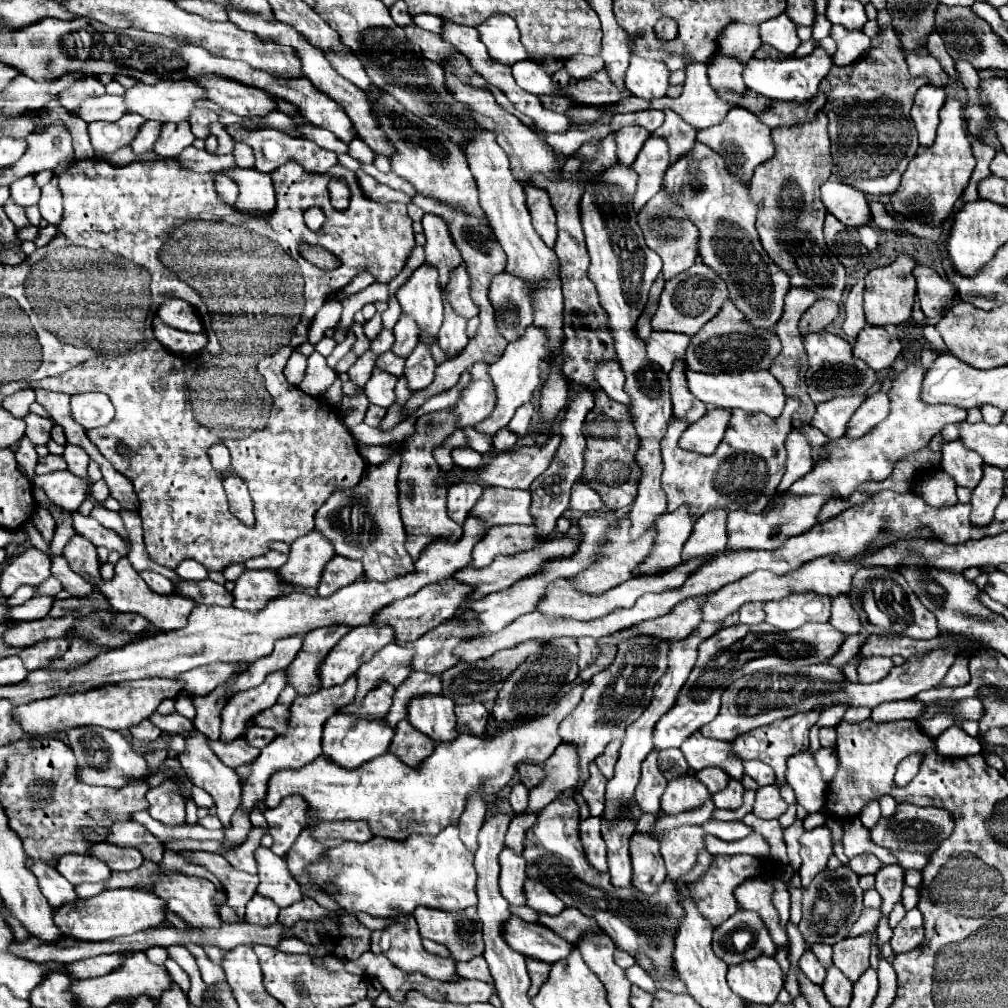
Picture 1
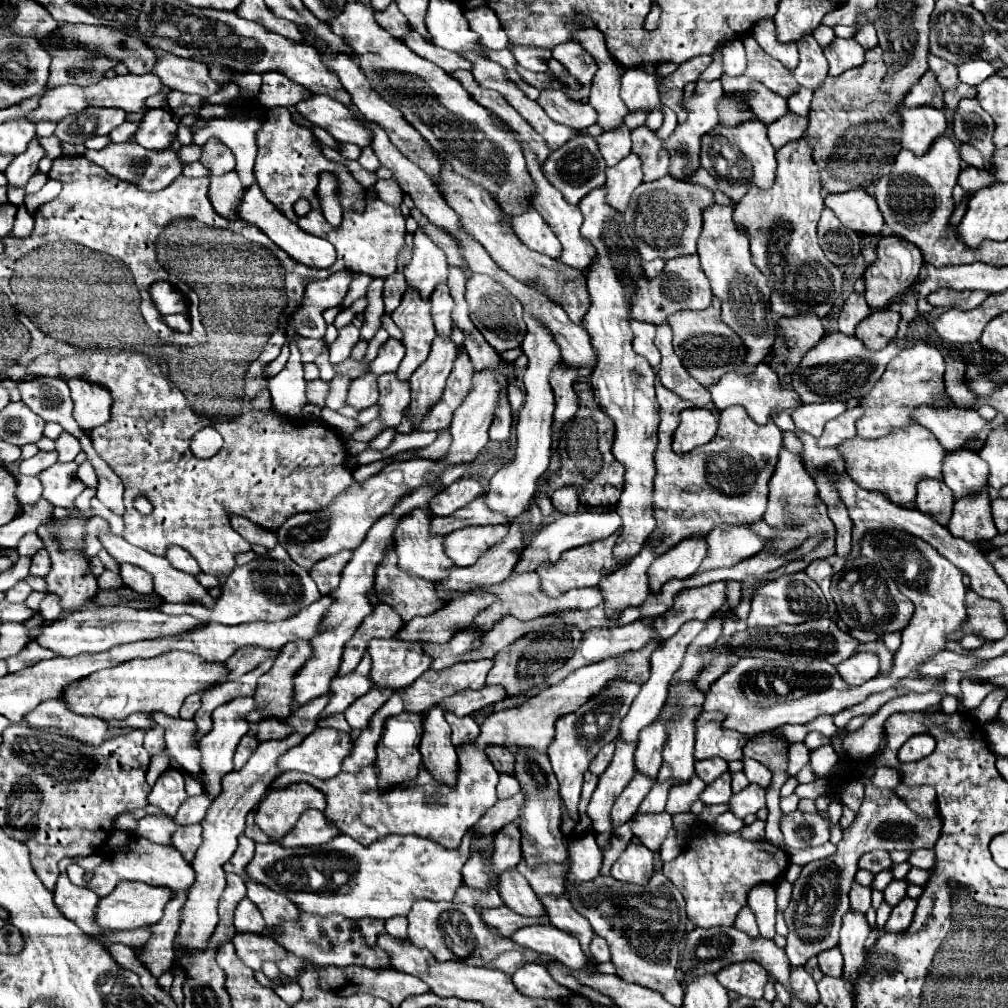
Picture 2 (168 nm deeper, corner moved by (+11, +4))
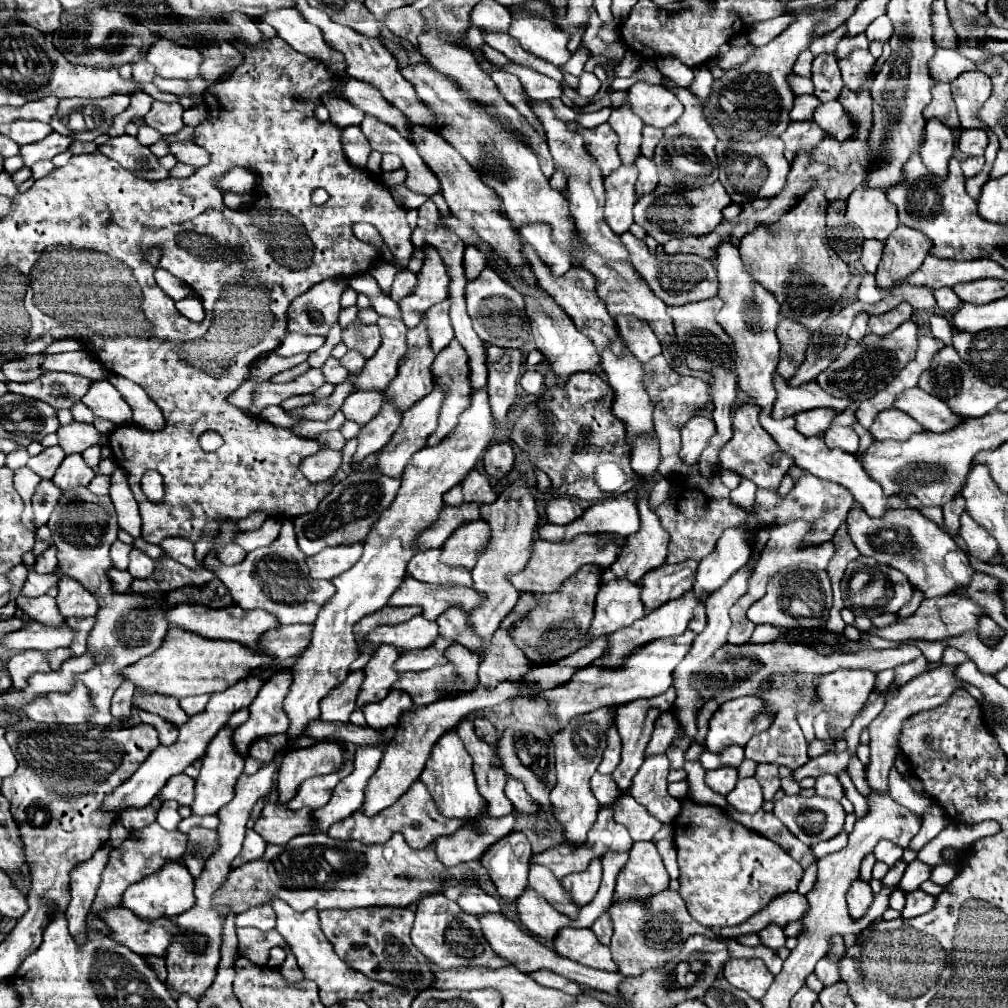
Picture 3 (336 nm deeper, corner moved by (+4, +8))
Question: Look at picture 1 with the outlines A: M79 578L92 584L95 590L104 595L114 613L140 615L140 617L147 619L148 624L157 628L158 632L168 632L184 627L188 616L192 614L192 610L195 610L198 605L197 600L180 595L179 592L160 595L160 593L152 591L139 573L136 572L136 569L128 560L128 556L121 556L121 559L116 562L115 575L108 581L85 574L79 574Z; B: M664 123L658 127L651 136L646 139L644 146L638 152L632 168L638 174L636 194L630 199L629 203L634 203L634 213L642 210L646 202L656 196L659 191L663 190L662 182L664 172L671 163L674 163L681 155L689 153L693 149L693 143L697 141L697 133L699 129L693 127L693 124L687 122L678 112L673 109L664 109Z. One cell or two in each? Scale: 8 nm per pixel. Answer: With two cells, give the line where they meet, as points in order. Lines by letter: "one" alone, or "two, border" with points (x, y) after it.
A: one
B: two, border (653, 134), (662, 135), (667, 140), (671, 162)

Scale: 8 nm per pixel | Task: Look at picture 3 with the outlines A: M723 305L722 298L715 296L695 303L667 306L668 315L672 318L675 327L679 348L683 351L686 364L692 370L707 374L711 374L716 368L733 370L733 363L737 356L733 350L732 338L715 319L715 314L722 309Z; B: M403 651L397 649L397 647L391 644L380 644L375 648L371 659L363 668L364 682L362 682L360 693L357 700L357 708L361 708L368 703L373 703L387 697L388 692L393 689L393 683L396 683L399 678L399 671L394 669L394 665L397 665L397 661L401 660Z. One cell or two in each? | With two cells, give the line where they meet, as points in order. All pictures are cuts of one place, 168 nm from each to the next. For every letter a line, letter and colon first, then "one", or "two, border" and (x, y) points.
A: one
B: one

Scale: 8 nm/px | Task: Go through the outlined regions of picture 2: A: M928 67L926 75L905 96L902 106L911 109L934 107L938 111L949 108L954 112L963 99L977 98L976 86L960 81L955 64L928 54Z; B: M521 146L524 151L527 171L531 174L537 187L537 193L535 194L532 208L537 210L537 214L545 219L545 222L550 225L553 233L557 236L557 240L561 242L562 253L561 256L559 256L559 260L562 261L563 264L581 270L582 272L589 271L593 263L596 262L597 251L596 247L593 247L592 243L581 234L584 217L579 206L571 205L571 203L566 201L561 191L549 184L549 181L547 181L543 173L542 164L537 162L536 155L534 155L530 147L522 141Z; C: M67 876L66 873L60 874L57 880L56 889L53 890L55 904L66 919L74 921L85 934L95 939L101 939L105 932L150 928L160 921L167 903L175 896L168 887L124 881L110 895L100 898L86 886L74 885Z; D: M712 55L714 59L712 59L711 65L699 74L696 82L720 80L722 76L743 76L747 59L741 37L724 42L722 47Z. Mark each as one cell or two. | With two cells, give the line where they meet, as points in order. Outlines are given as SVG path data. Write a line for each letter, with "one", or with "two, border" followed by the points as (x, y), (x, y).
A: two, border (929, 70), (938, 82), (946, 107)
B: one
C: two, border (100, 898), (96, 908), (95, 921), (105, 931)
D: two, border (721, 47), (720, 60), (724, 75)

